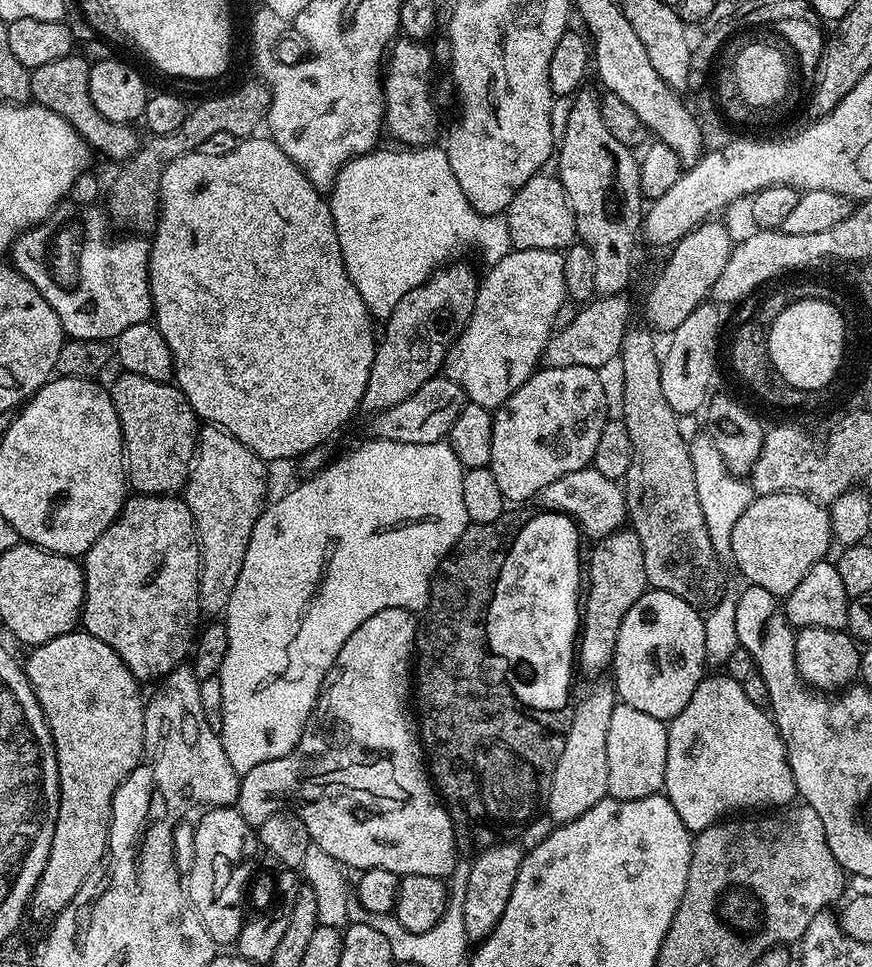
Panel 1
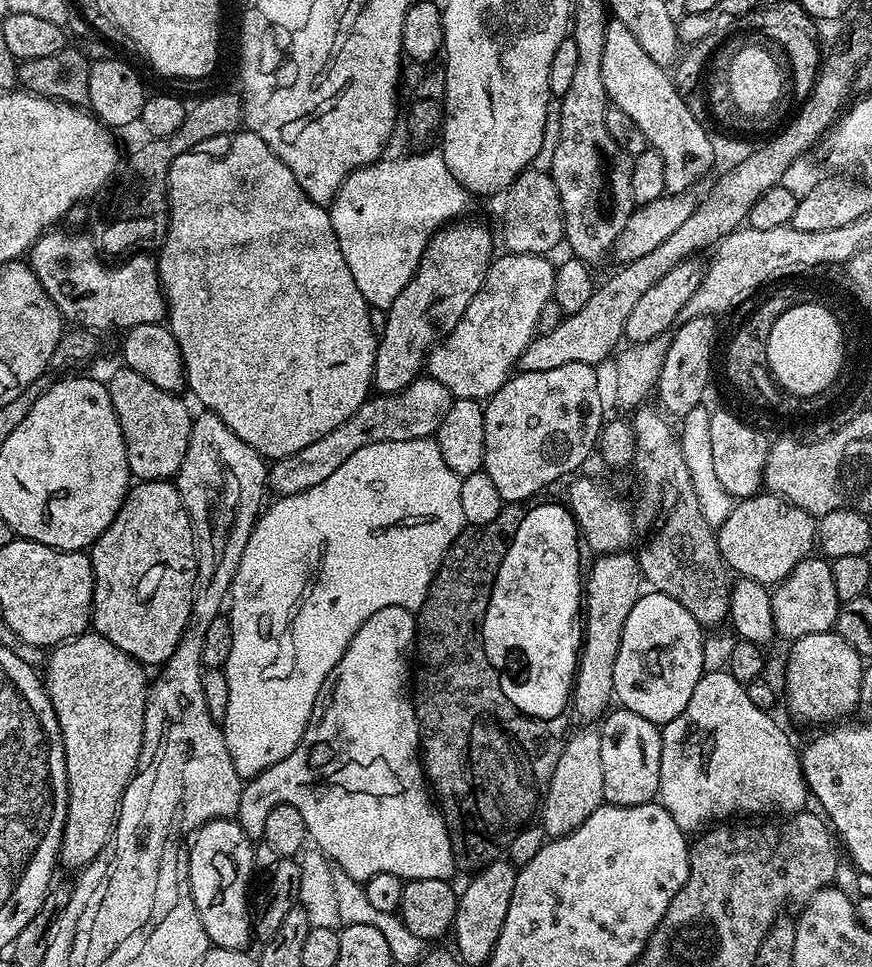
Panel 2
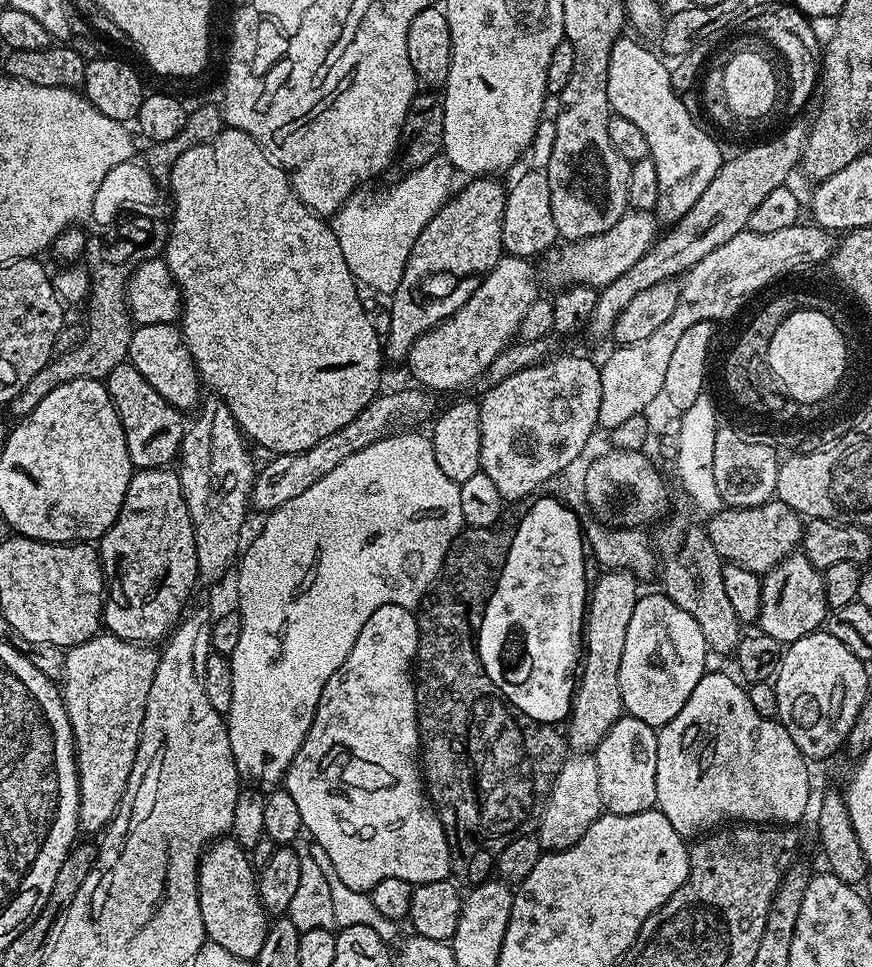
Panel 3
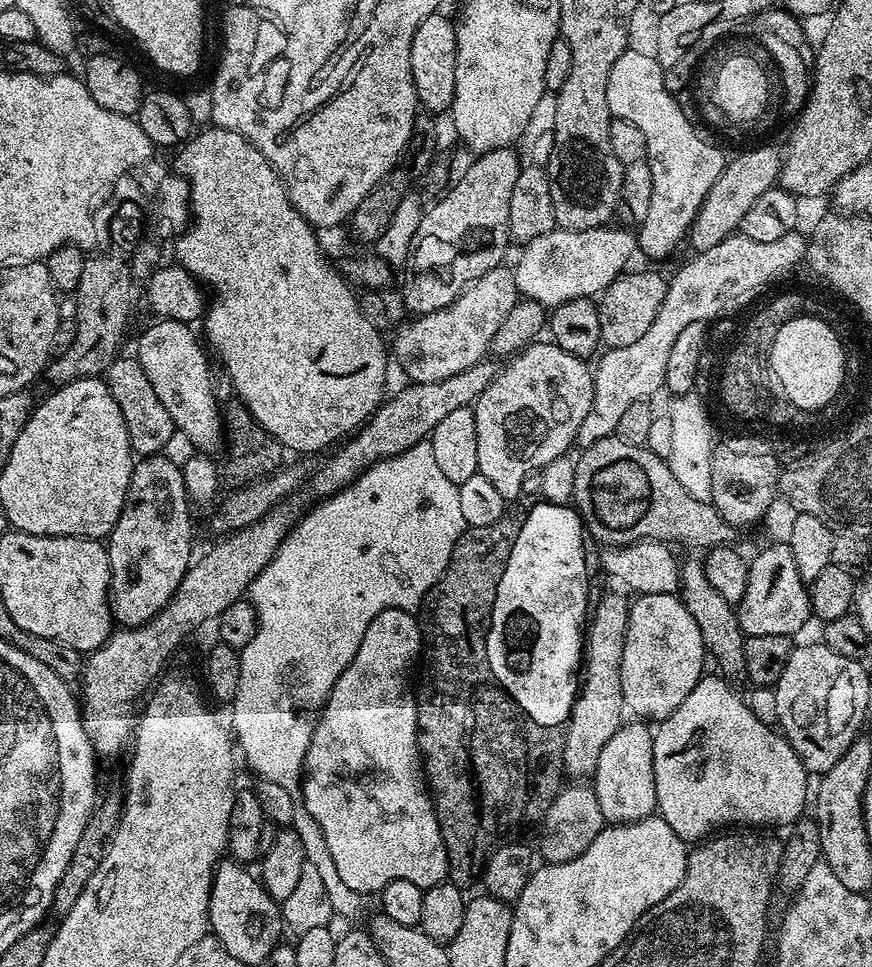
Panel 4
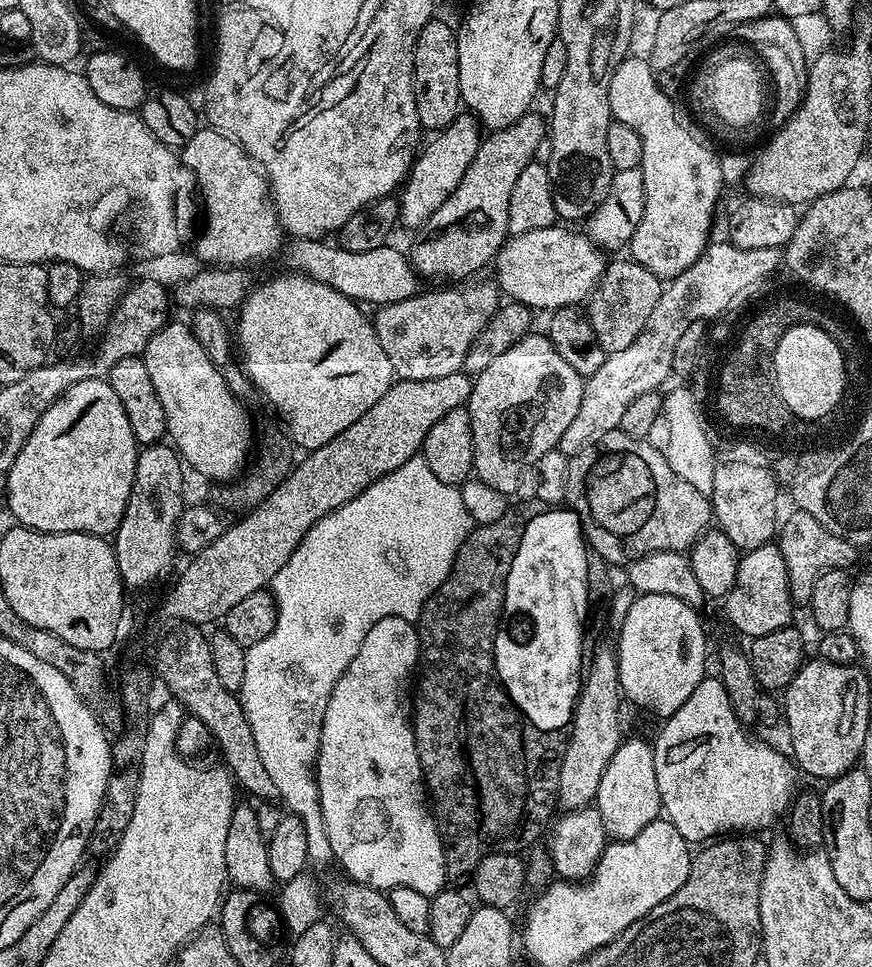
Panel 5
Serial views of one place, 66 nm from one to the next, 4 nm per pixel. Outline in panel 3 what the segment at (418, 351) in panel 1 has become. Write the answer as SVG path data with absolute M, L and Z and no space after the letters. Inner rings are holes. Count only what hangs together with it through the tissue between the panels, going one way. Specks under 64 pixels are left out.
M481 176L472 178L467 181L468 185L464 189L457 191L449 200L440 207L438 214L434 218L430 218L430 222L426 222L426 226L422 230L422 234L418 234L418 242L414 242L414 250L410 250L410 258L406 262L406 270L402 274L402 282L398 282L396 291L391 293L392 313L388 316L388 336L386 332L386 356L392 360L407 361L408 351L414 346L414 342L422 334L429 332L434 326L438 326L446 318L450 318L462 305L468 301L470 294L474 294L474 290L478 290L481 278L488 275L490 270L494 270L494 266L499 262L500 257L505 255L504 243L502 242L502 218L504 217L504 207L506 206L506 198L508 197L505 185L500 185L499 179L489 176Z

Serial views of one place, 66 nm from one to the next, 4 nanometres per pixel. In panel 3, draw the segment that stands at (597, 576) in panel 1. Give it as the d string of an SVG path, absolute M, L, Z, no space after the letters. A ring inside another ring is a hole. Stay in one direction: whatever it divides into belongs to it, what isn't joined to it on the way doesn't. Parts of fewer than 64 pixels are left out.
M615 570L601 571L591 585L582 633L582 667L574 688L572 711L566 721L568 747L573 753L588 754L596 749L624 712L618 670L622 666L622 649L626 646L626 626L630 626L638 599L636 587L638 581L632 573Z

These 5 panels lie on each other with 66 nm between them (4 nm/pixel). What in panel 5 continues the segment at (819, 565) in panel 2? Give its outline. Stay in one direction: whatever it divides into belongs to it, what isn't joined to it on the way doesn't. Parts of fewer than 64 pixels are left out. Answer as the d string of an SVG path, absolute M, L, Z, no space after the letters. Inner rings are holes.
M779 543L763 544L741 555L738 578L734 580L734 586L727 596L723 597L722 604L729 622L745 638L770 634L771 631L793 623L794 601L790 594L790 578Z

